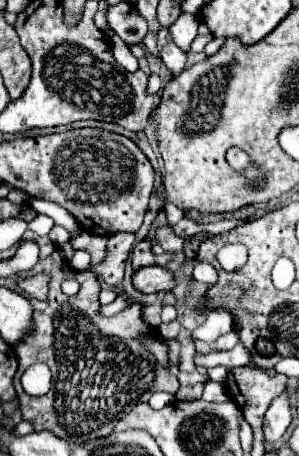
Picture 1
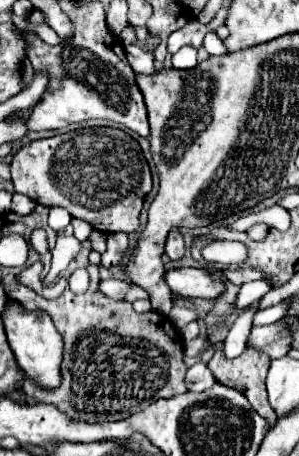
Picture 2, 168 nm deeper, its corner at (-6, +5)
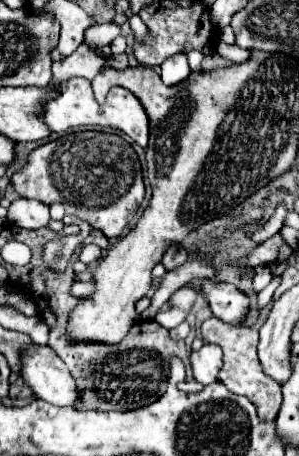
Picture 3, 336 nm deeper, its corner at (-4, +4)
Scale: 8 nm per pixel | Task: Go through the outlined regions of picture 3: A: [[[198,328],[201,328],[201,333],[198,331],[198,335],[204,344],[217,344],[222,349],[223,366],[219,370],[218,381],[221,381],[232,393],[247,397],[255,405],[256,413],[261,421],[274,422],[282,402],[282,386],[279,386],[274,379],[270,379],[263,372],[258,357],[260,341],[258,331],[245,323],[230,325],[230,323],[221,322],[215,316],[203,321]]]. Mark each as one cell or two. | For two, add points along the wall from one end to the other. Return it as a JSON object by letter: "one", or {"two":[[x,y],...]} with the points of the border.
{"A":"one"}

